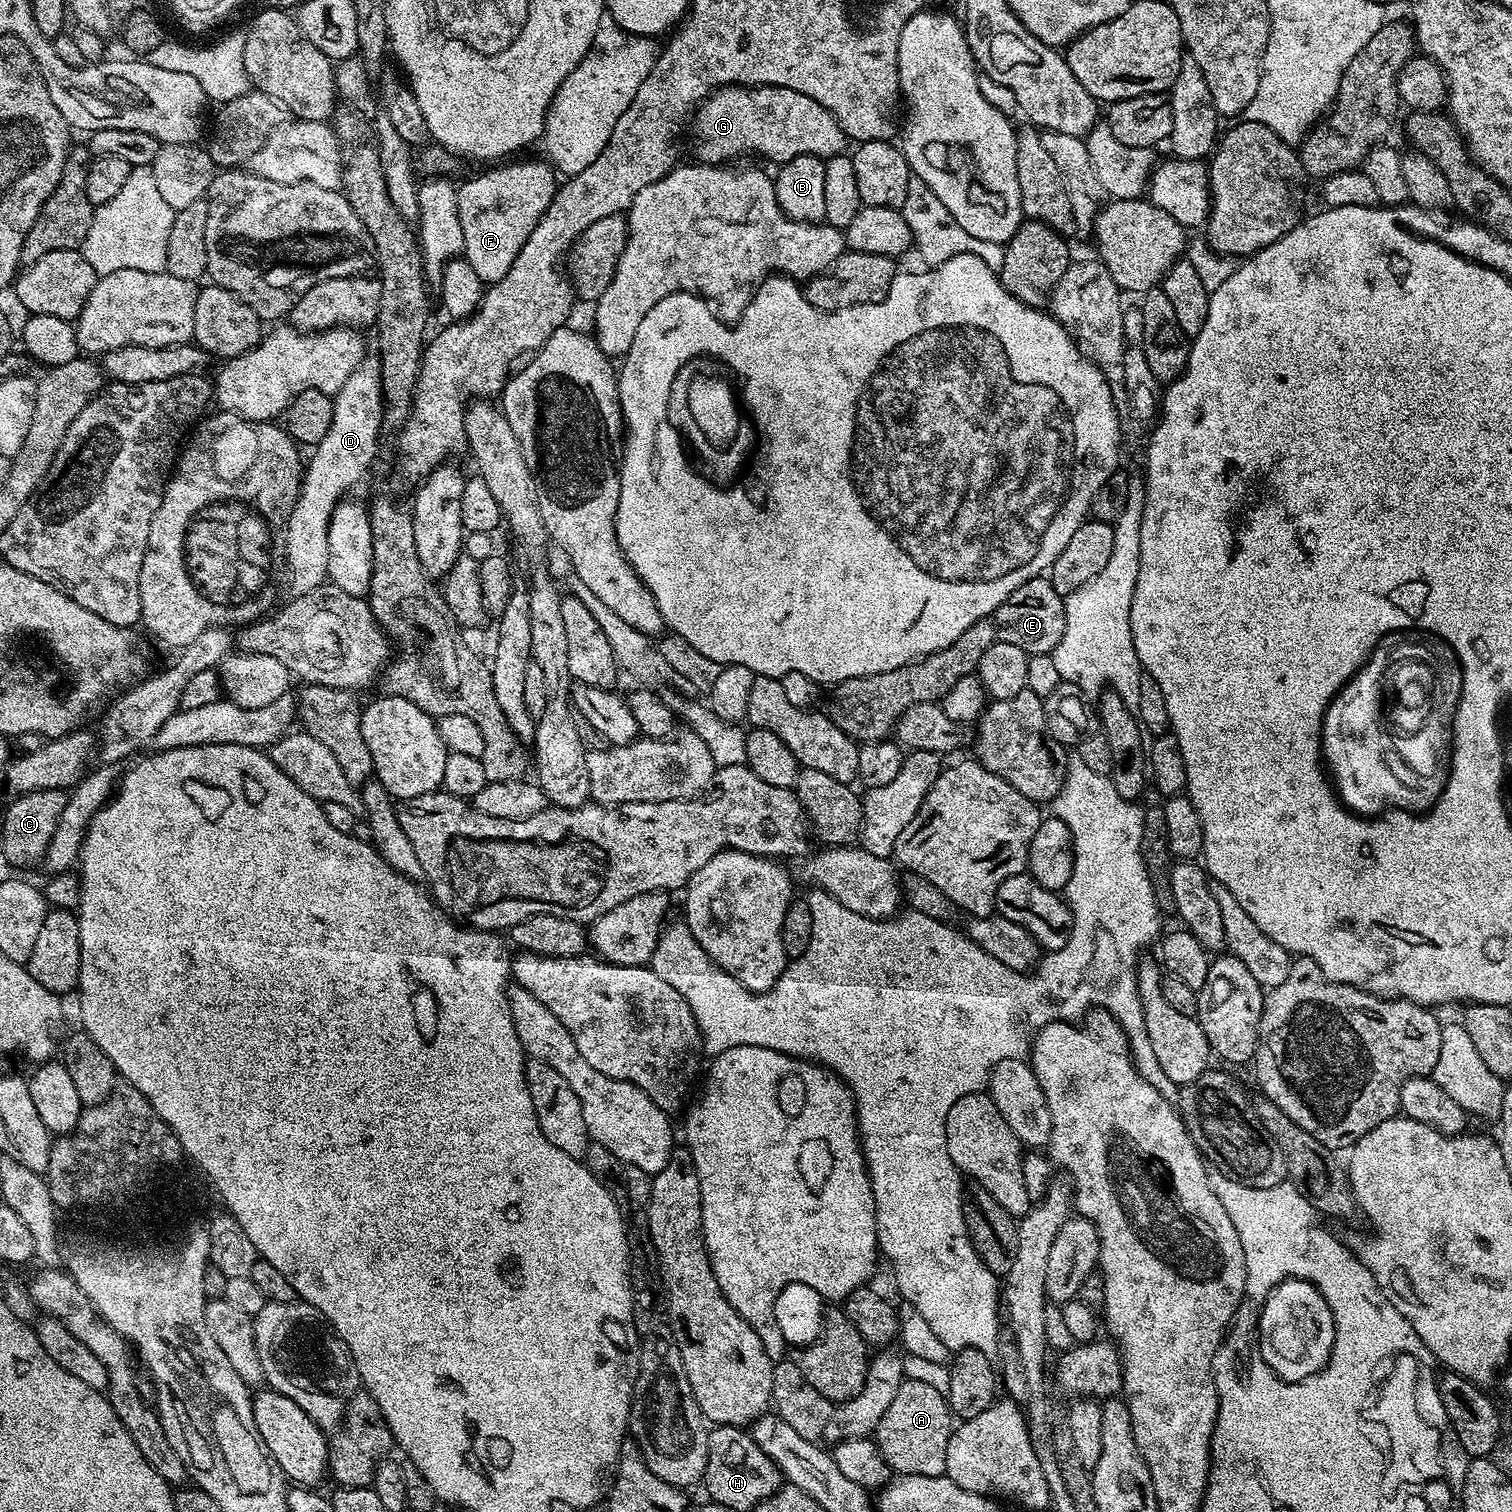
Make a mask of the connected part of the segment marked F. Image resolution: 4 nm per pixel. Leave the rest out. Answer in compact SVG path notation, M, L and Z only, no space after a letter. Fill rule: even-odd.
M520 160L517 164L500 162L489 167L492 168L489 172L472 176L457 187L458 218L464 235L462 256L474 266L474 274L478 274L485 285L496 284L506 270L510 270L530 230L534 230L538 218L542 218L546 206L550 206L554 198L557 173L551 163L541 160Z

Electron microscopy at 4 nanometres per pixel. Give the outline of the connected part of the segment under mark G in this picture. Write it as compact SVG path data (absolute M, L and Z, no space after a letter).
M729 84L715 89L697 107L690 128L696 131L696 140L700 143L696 148L700 155L697 157L705 164L723 165L730 156L757 152L779 166L799 156L843 156L850 148L838 118L822 102L814 102L814 98L798 94L798 90L765 84Z

